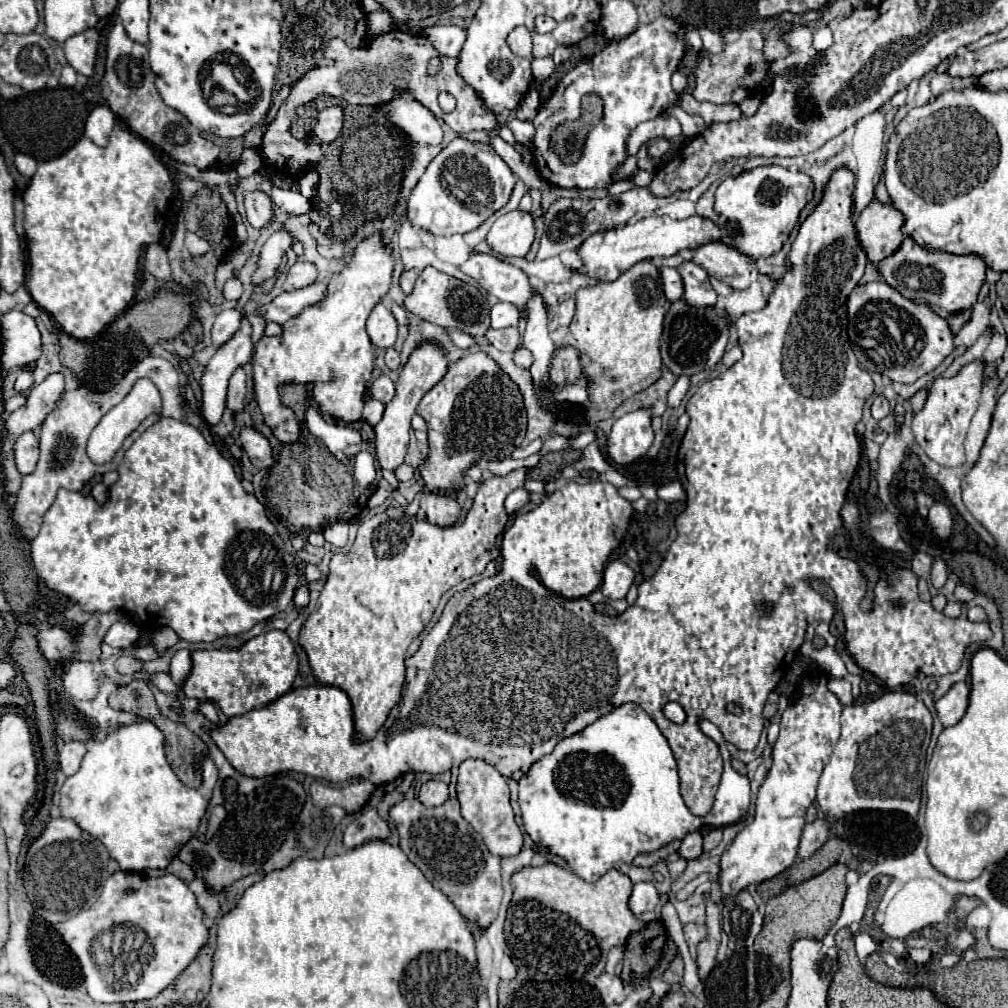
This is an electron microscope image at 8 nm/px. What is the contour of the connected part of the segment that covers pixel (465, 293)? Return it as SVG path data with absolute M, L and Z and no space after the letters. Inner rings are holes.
M427 266L417 278L413 292L405 298L405 308L423 320L429 320L447 328L459 328L467 334L477 336L479 346L489 344L483 336L485 330L489 328L489 310L491 310L487 304L487 296L479 288L465 284L457 278L451 278L431 266Z

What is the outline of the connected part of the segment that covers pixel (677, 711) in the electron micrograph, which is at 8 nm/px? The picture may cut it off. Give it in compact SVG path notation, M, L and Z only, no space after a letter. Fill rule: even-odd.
M667 702L667 704L663 706L663 714L665 714L671 722L677 722L677 724L685 722L685 710L683 710L677 702Z

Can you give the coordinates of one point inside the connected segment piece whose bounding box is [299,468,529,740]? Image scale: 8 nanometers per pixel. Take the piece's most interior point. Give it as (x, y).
(372, 606)

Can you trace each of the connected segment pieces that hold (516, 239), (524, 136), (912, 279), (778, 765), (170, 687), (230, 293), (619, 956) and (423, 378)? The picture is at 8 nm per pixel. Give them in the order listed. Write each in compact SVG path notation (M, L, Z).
M511 210L495 220L487 234L489 246L507 258L525 256L533 244L533 216L523 210Z
M515 118L515 120L511 120L507 126L511 128L511 132L515 134L515 140L517 140L519 144L525 144L525 146L529 146L529 144L531 144L533 134L535 134L535 128L533 128L533 124L531 124L531 122L517 120L517 118Z
M905 236L901 246L887 258L883 258L877 266L881 278L899 290L905 298L913 302L927 304L939 316L949 318L961 310L969 310L977 302L977 294L981 284L985 282L985 270L981 258L975 256L955 256L947 252L929 252L921 248L911 236Z
M827 676L803 678L797 700L781 716L781 732L773 744L773 766L757 792L755 820L737 834L729 850L721 856L721 894L735 896L749 884L761 884L795 862L807 808L815 800L817 780L839 738L841 710L843 704L827 688Z
M155 674L151 680L153 680L153 684L155 684L159 690L163 690L163 692L177 692L177 690L179 690L179 688L175 686L175 682L171 680L169 674Z
M229 278L225 282L225 286L223 286L223 296L227 300L239 300L241 292L243 292L243 286L241 286L241 282L237 278Z
M615 946L609 950L607 954L607 962L605 962L605 970L609 974L621 974L621 968L623 968L623 946Z
M419 342L417 348L411 352L409 360L401 366L399 380L395 382L395 396L393 400L385 406L383 420L375 426L375 448L377 448L377 460L383 470L395 470L403 464L407 444L409 444L409 430L411 430L411 418L415 416L417 404L423 398L427 390L431 390L445 374L447 374L447 352L435 344L435 342Z

